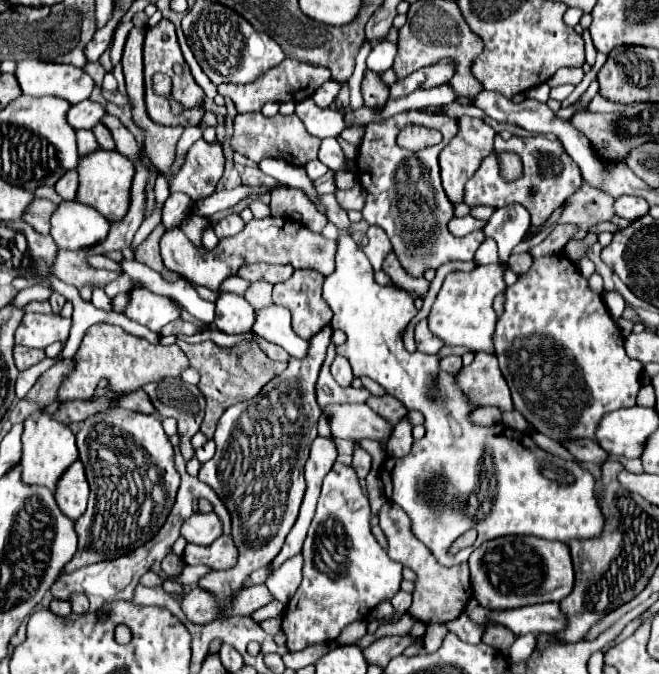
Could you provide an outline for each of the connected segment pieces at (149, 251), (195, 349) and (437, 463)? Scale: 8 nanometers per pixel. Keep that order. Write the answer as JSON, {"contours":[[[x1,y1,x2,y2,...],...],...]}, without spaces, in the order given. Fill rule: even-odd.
{"contours":[[[159,224,159,226,147,236,147,240,137,248,135,258,137,258,141,264,145,264,145,266,149,266,149,268,153,268,153,270,157,270,157,272,161,272,163,278,167,278,167,280,177,280,179,276,177,276,175,272,169,272,169,270,163,266,163,260,161,260,161,254,159,254,159,240,161,240,163,234,165,234,165,228,163,228,163,224]],[[177,340,179,348,185,352,185,356,189,358,189,364,199,370,201,374,201,382,199,382,199,390,205,394,207,400,207,408,205,408,205,418,201,424,201,432,211,438,215,432,215,426,221,418,221,414,243,400,249,400,253,396,259,394,259,390,277,374,281,374,285,370,283,362,275,362,271,360,255,340,243,340,231,348,223,348,217,346,213,340,201,342,201,344,187,344,183,340]],[[333,194,319,196,321,202,327,206,327,220,331,220,339,228,337,238,337,256,335,256,335,272,325,278,323,284,323,298,333,310,333,328,343,330,347,334,347,344,337,346,337,354,345,356,353,368,353,374,357,378,367,376,375,382,379,382,387,394,397,398,405,408,419,410,425,418,425,436,417,442,413,442,413,448,403,458,389,456,385,460,385,466,381,468,381,480,385,486,387,500,401,506,407,516,411,518,411,532,431,550,431,554,439,560,443,566,461,564,469,558,469,554,481,546,485,540,509,536,509,534,531,534,545,540,559,540,569,542,573,538,595,538,603,530,603,514,597,504,595,494,595,478,591,472,581,468,575,462,567,462,559,456,553,456,545,450,541,450,529,434,517,432,507,428,505,424,493,424,493,426,479,426,471,422,471,412,477,408,461,394,461,386,457,386,457,374,445,372,439,368,439,356,429,356,421,352,407,352,403,346,403,330,409,324,409,320,417,314,415,300,421,298,417,292,399,290,395,286,379,286,373,280,373,268,363,250,355,244,355,240,349,234,349,218,343,208,339,208],[433,476,441,478,441,488,433,488],[477,494,477,514,467,514,467,504,461,506,463,498,459,496,475,496],[437,496,457,496,457,504,441,504,437,506],[467,530,477,530,477,540,473,546,459,550,457,554,449,554,451,544,465,534]]]}

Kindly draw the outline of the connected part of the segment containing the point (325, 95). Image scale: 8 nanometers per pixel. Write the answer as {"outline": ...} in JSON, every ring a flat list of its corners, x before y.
{"outline":[[327,80,323,86,319,86,319,88,315,90,315,94,313,94,311,98,313,98,313,102,315,102,317,106,329,108,331,102,335,100,335,96,339,94,339,88,341,88,339,82,335,82,335,80]]}

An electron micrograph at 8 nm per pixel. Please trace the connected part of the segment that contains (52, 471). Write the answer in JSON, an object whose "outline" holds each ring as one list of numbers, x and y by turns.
{"outline":[[35,410,23,422,23,482,25,484,41,484,49,490,55,490,57,478,79,458,75,446,75,434,69,430,67,424,57,422,53,414,45,410]]}

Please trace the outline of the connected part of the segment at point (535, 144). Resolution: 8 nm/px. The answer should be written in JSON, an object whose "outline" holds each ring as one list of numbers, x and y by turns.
{"outline":[[499,134,495,136,495,152,515,152,523,160,523,178,517,182,505,182,499,176,499,162,497,156,487,156,481,164,481,168,473,174,473,178,465,184,465,198,463,202,467,206,479,206,487,204,493,208,501,208,507,204,521,204,531,214,531,226,543,226,549,216,565,202,567,196,571,196,581,186,581,172,577,164,565,154,559,140,547,140,545,136,531,136,531,138,519,138,513,136,511,140,503,140]]}

